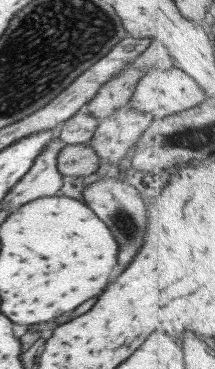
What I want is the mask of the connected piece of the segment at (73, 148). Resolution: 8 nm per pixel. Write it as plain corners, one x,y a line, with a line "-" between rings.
85,143
64,145
57,153
57,171
62,177
88,177
99,168
99,157

